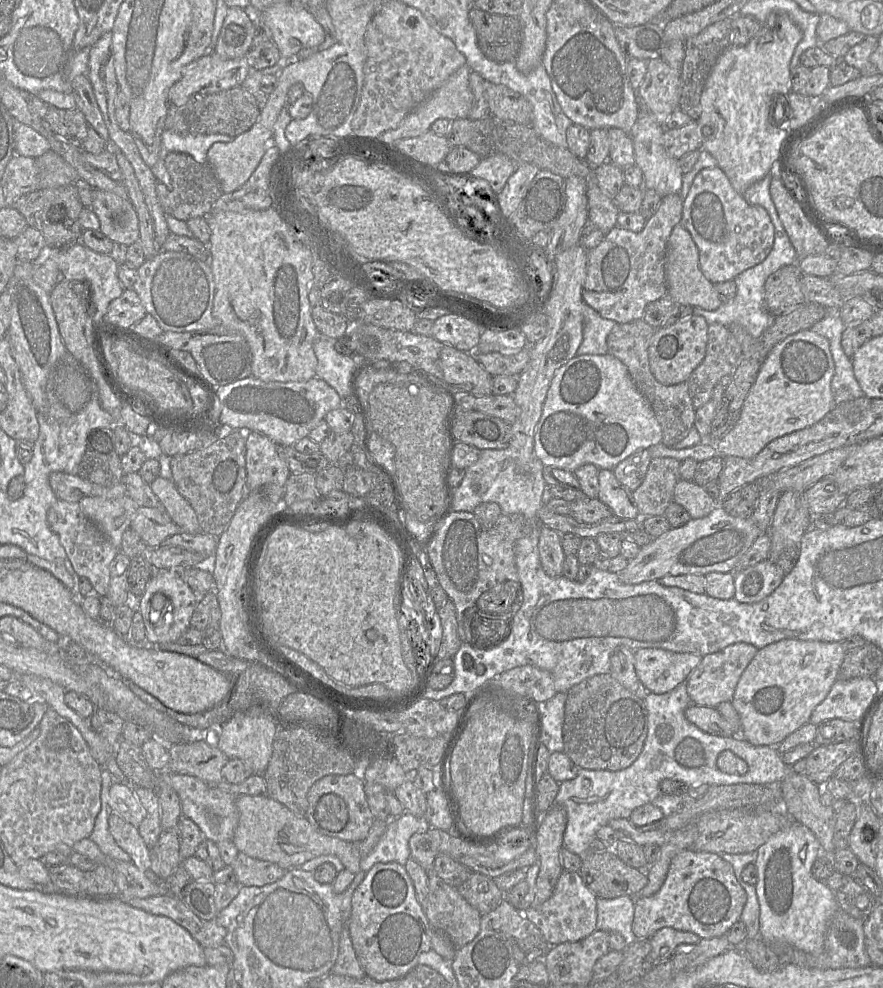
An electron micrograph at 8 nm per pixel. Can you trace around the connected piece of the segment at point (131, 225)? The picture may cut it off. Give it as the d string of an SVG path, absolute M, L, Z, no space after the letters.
M94 188L91 210L100 221L100 231L113 242L130 246L139 240L139 221L129 199Z

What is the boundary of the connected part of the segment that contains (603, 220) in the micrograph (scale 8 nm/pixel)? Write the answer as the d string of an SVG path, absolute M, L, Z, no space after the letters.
M591 177L586 190L588 200L588 220L605 235L617 225L619 210L612 199L607 197Z

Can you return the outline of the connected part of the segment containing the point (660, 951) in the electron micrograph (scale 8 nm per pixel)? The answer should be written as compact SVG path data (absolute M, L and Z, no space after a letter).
M664 927L650 938L653 966L667 962L676 955L694 950L701 939L694 933Z

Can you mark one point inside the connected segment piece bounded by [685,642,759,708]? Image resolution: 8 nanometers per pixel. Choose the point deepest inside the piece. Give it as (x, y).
(714, 680)

